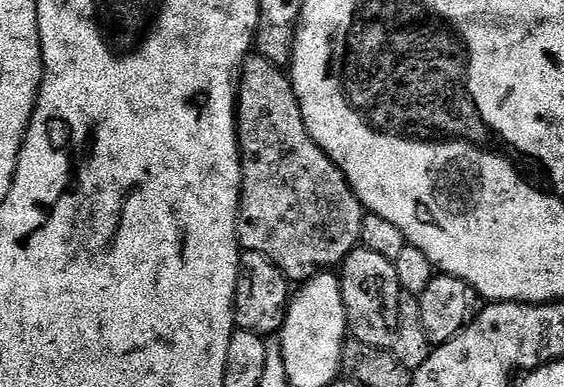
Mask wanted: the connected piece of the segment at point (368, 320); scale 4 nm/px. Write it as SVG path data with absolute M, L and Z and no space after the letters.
M359 248L342 261L340 277L349 337L360 344L372 344L372 348L390 350L396 340L400 296L404 293L400 280L396 280L394 263L377 252Z

